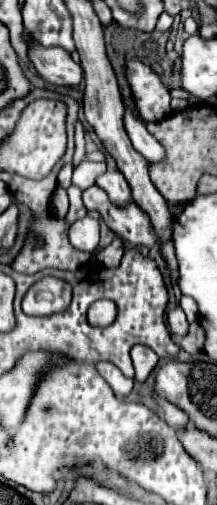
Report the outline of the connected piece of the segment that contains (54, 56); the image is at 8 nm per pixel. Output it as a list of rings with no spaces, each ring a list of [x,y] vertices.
[[[27,35],[25,41],[29,43],[29,59],[33,61],[33,67],[45,81],[53,85],[71,85],[71,87],[83,81],[81,65],[75,63],[65,49],[41,47],[37,43],[31,43]]]

